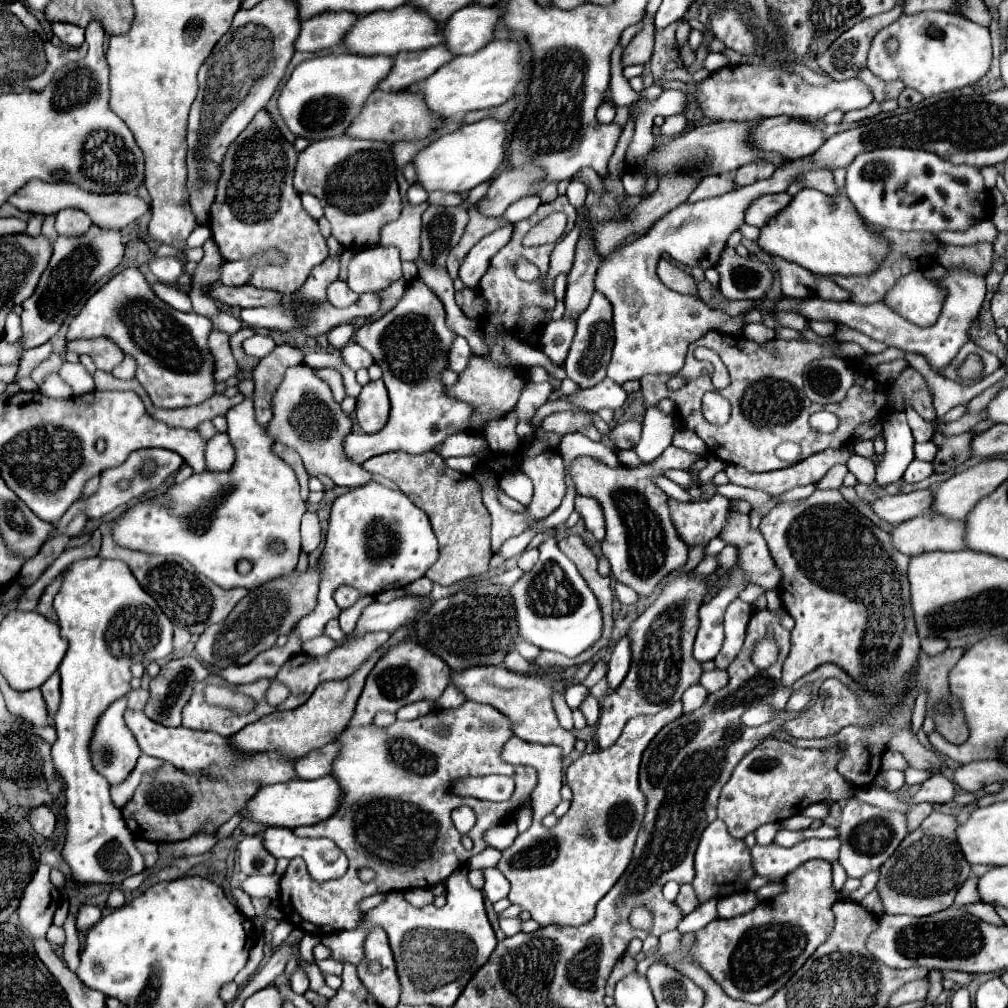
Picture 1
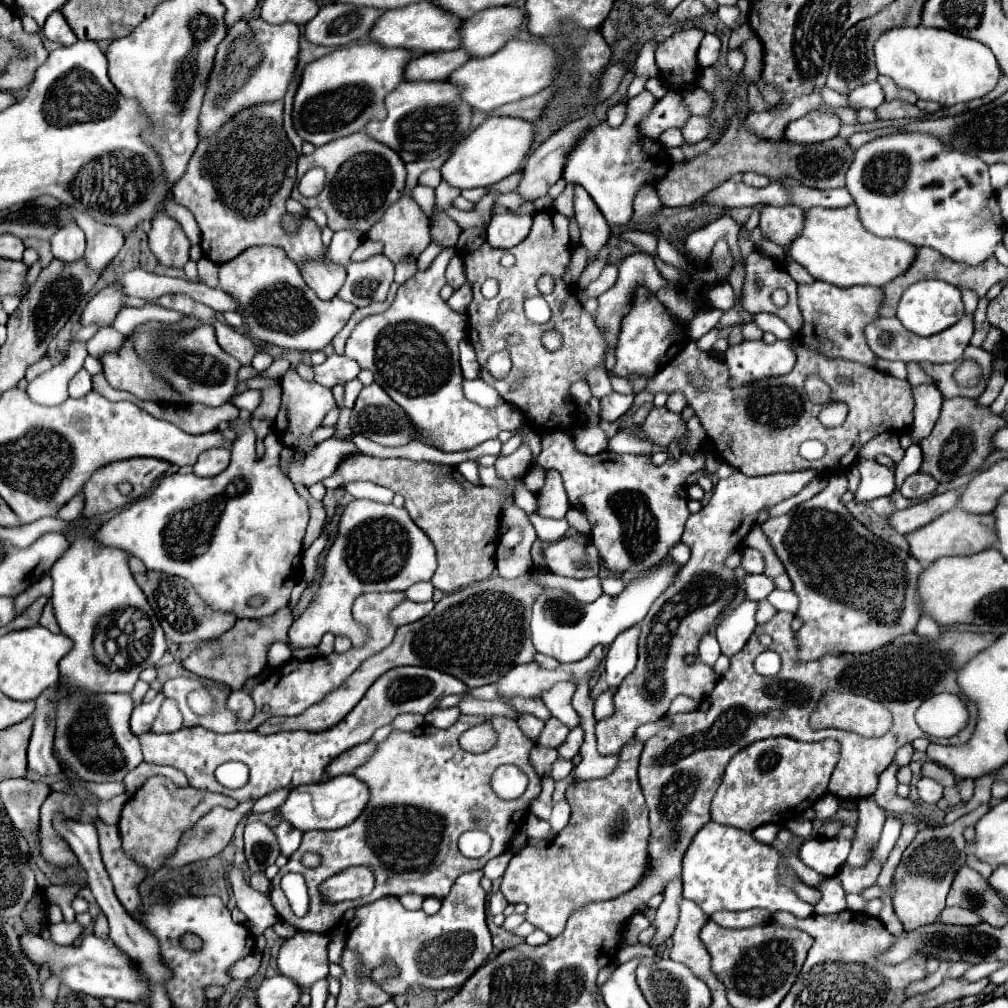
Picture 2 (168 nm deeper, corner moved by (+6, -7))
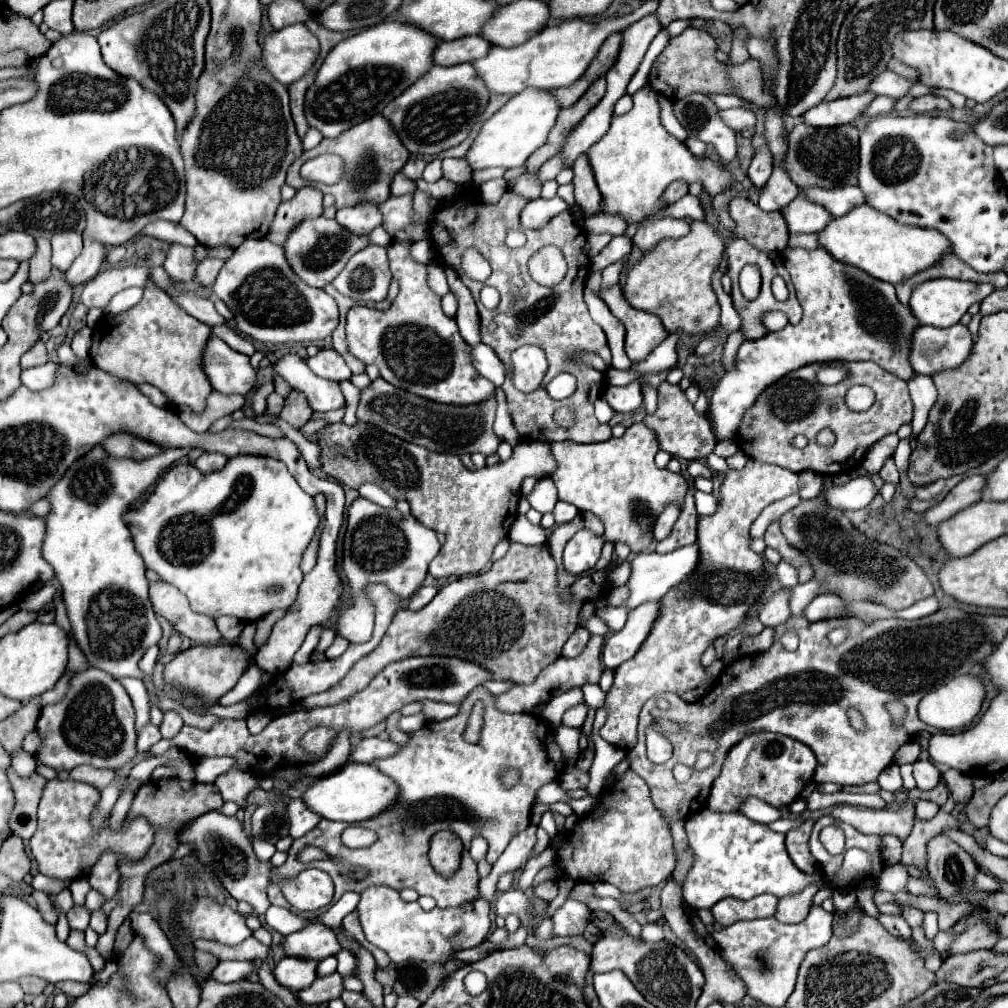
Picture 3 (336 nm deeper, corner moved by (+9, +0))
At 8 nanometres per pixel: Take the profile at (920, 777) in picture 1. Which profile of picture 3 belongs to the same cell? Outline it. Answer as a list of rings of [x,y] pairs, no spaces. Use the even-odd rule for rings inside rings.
[[[890,764],[880,776],[878,776],[878,784],[882,790],[890,790],[890,792],[898,792],[902,790],[902,778],[898,772],[896,764]]]

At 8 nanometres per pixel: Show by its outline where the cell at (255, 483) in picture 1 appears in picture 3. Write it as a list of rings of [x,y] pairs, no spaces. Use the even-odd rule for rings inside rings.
[[[238,454],[234,458],[230,458],[226,462],[226,466],[218,472],[212,472],[212,474],[200,474],[194,464],[176,464],[172,466],[162,478],[160,482],[156,484],[154,492],[148,496],[148,500],[140,506],[140,508],[134,508],[134,510],[126,510],[124,512],[124,522],[126,526],[130,528],[132,532],[132,540],[134,540],[134,546],[136,546],[136,552],[142,556],[144,564],[148,568],[152,568],[162,580],[174,584],[182,594],[188,596],[190,600],[190,606],[194,608],[194,612],[200,612],[204,616],[210,616],[210,618],[220,618],[224,614],[228,616],[236,616],[240,618],[242,622],[256,622],[258,618],[266,616],[268,612],[276,610],[276,608],[288,608],[294,600],[296,600],[296,592],[298,592],[298,586],[300,586],[300,580],[302,580],[302,570],[300,570],[300,556],[304,552],[304,548],[308,546],[310,538],[314,536],[314,530],[318,526],[318,514],[316,514],[316,506],[314,506],[314,500],[312,496],[308,496],[300,486],[298,482],[292,478],[292,474],[288,472],[288,468],[280,462],[280,460],[274,460],[274,458],[268,458],[268,456],[252,456],[252,454]],[[280,584],[284,592],[278,592],[278,594],[268,594],[266,590],[270,586],[276,586]]]

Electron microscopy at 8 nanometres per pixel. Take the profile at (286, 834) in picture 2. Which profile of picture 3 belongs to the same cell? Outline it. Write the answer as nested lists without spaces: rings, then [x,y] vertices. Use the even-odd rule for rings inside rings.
[[[296,798],[296,800],[288,802],[288,822],[290,822],[290,836],[300,838],[308,830],[312,830],[316,822],[320,822],[320,816],[316,816],[314,812],[308,812],[308,808],[304,808],[302,800]]]

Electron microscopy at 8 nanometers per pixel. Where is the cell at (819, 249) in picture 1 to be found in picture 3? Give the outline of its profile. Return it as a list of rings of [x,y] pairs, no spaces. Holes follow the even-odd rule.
[[[860,204],[846,216],[830,220],[826,228],[818,232],[818,242],[830,252],[834,260],[856,266],[866,274],[890,284],[898,284],[904,278],[926,270],[948,252],[948,240],[944,240],[940,232],[896,224],[892,218],[876,212],[868,204]]]

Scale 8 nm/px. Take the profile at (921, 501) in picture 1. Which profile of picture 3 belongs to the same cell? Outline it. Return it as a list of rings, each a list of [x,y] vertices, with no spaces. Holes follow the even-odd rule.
[[[966,476],[960,484],[956,484],[942,502],[938,502],[936,506],[932,506],[930,510],[926,510],[922,514],[922,520],[926,524],[940,524],[946,518],[954,516],[956,512],[960,512],[962,508],[966,508],[968,504],[974,504],[980,496],[980,492],[984,490],[984,476]]]

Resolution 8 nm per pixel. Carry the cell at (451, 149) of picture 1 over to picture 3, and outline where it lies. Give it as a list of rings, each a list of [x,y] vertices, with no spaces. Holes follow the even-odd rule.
[[[526,88],[524,92],[512,96],[492,118],[484,122],[480,128],[476,140],[472,142],[468,154],[464,156],[466,162],[470,164],[472,170],[482,170],[482,168],[518,168],[524,166],[526,158],[544,144],[552,124],[556,122],[558,116],[558,106],[554,96],[548,90],[536,90],[536,88]]]

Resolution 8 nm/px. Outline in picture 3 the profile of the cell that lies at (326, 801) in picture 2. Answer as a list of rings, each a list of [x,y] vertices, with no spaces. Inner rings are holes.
[[[344,764],[340,770],[318,778],[308,790],[304,792],[302,800],[304,804],[318,816],[332,820],[332,822],[360,822],[368,816],[376,816],[376,812],[382,812],[396,800],[396,784],[388,780],[380,770],[376,770],[374,764]]]

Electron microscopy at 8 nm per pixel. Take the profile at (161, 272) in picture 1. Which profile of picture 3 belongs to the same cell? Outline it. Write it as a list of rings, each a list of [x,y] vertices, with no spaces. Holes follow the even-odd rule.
[[[180,294],[176,298],[172,298],[174,304],[178,304],[180,308],[184,308],[190,316],[202,320],[208,326],[216,326],[222,324],[224,318],[216,312],[214,302],[208,298],[198,298],[198,296],[190,296],[190,294]]]

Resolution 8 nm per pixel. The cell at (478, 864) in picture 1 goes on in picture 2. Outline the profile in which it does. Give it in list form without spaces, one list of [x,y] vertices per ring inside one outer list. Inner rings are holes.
[[[505,851],[503,855],[499,855],[499,857],[491,859],[491,861],[489,861],[489,863],[483,867],[485,877],[489,877],[491,881],[493,881],[493,879],[499,879],[499,877],[505,873],[507,863],[511,861],[511,857],[513,857],[513,853],[511,853],[511,851]]]

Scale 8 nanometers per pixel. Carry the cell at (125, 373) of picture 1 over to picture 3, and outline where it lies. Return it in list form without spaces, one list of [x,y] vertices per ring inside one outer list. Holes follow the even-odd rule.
[[[146,288],[142,300],[134,308],[118,316],[100,318],[94,328],[90,358],[96,368],[120,380],[152,384],[166,394],[172,404],[184,404],[202,412],[204,400],[212,392],[204,372],[200,372],[200,352],[210,332],[212,328],[208,324],[176,308],[166,292],[160,292],[160,288]]]

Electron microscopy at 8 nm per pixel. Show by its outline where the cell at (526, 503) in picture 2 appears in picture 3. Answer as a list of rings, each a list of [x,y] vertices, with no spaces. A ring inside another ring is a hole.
[[[546,476],[546,478],[540,478],[538,482],[536,482],[536,486],[534,486],[534,490],[528,494],[528,496],[524,496],[528,502],[530,502],[530,506],[534,508],[534,510],[538,510],[538,512],[552,512],[552,508],[554,508],[554,504],[556,504],[556,500],[558,500],[558,496],[556,496],[556,486],[552,484],[552,478],[550,476]]]

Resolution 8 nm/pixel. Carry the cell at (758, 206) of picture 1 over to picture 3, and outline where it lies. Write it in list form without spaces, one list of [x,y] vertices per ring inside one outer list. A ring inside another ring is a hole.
[[[798,196],[788,206],[784,206],[780,210],[780,214],[784,216],[790,234],[812,234],[812,232],[820,232],[820,228],[824,228],[826,222],[834,218],[822,206],[816,206],[814,202],[804,200],[802,196]]]

